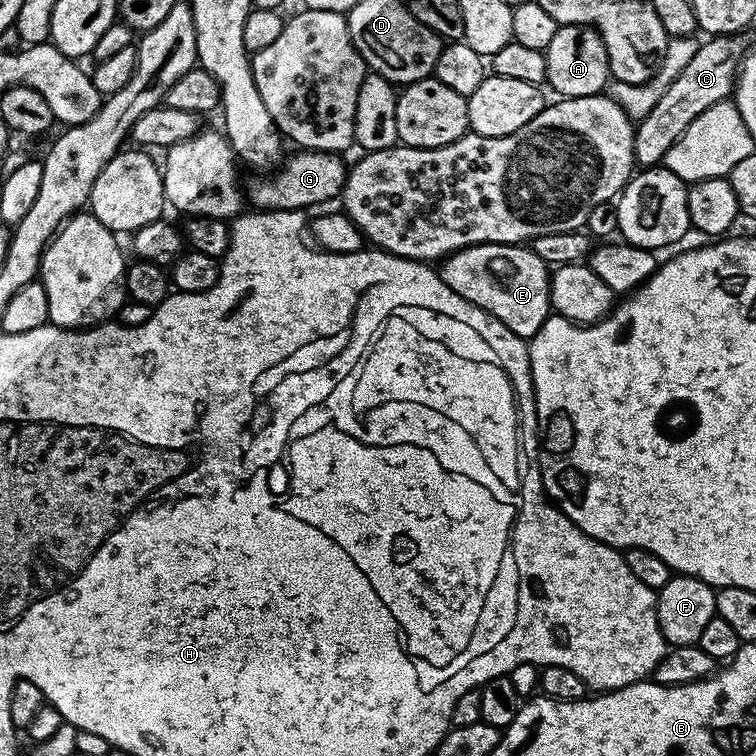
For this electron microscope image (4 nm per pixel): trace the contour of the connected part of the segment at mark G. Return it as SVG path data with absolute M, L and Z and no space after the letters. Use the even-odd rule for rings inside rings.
M307 150L293 151L293 156L283 161L273 171L273 176L264 176L268 174L260 174L260 177L252 184L252 196L250 192L250 200L252 200L257 209L271 210L274 208L290 208L293 210L308 210L311 204L324 204L327 200L332 200L341 195L344 191L344 180L348 177L348 168L343 164L341 157L335 152L309 152Z

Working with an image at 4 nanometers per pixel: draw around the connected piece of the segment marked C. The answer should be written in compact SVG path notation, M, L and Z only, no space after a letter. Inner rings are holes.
M737 35L730 36L713 36L709 37L697 47L694 57L690 58L690 62L683 67L683 70L678 74L678 78L674 80L663 92L662 98L655 103L652 111L648 112L644 118L639 121L635 129L635 158L639 167L655 167L662 161L669 148L675 144L679 137L685 132L695 118L700 116L702 112L710 107L723 101L727 101L733 90L735 89L735 80L738 75L740 61L742 61L746 47L744 48L741 37Z

